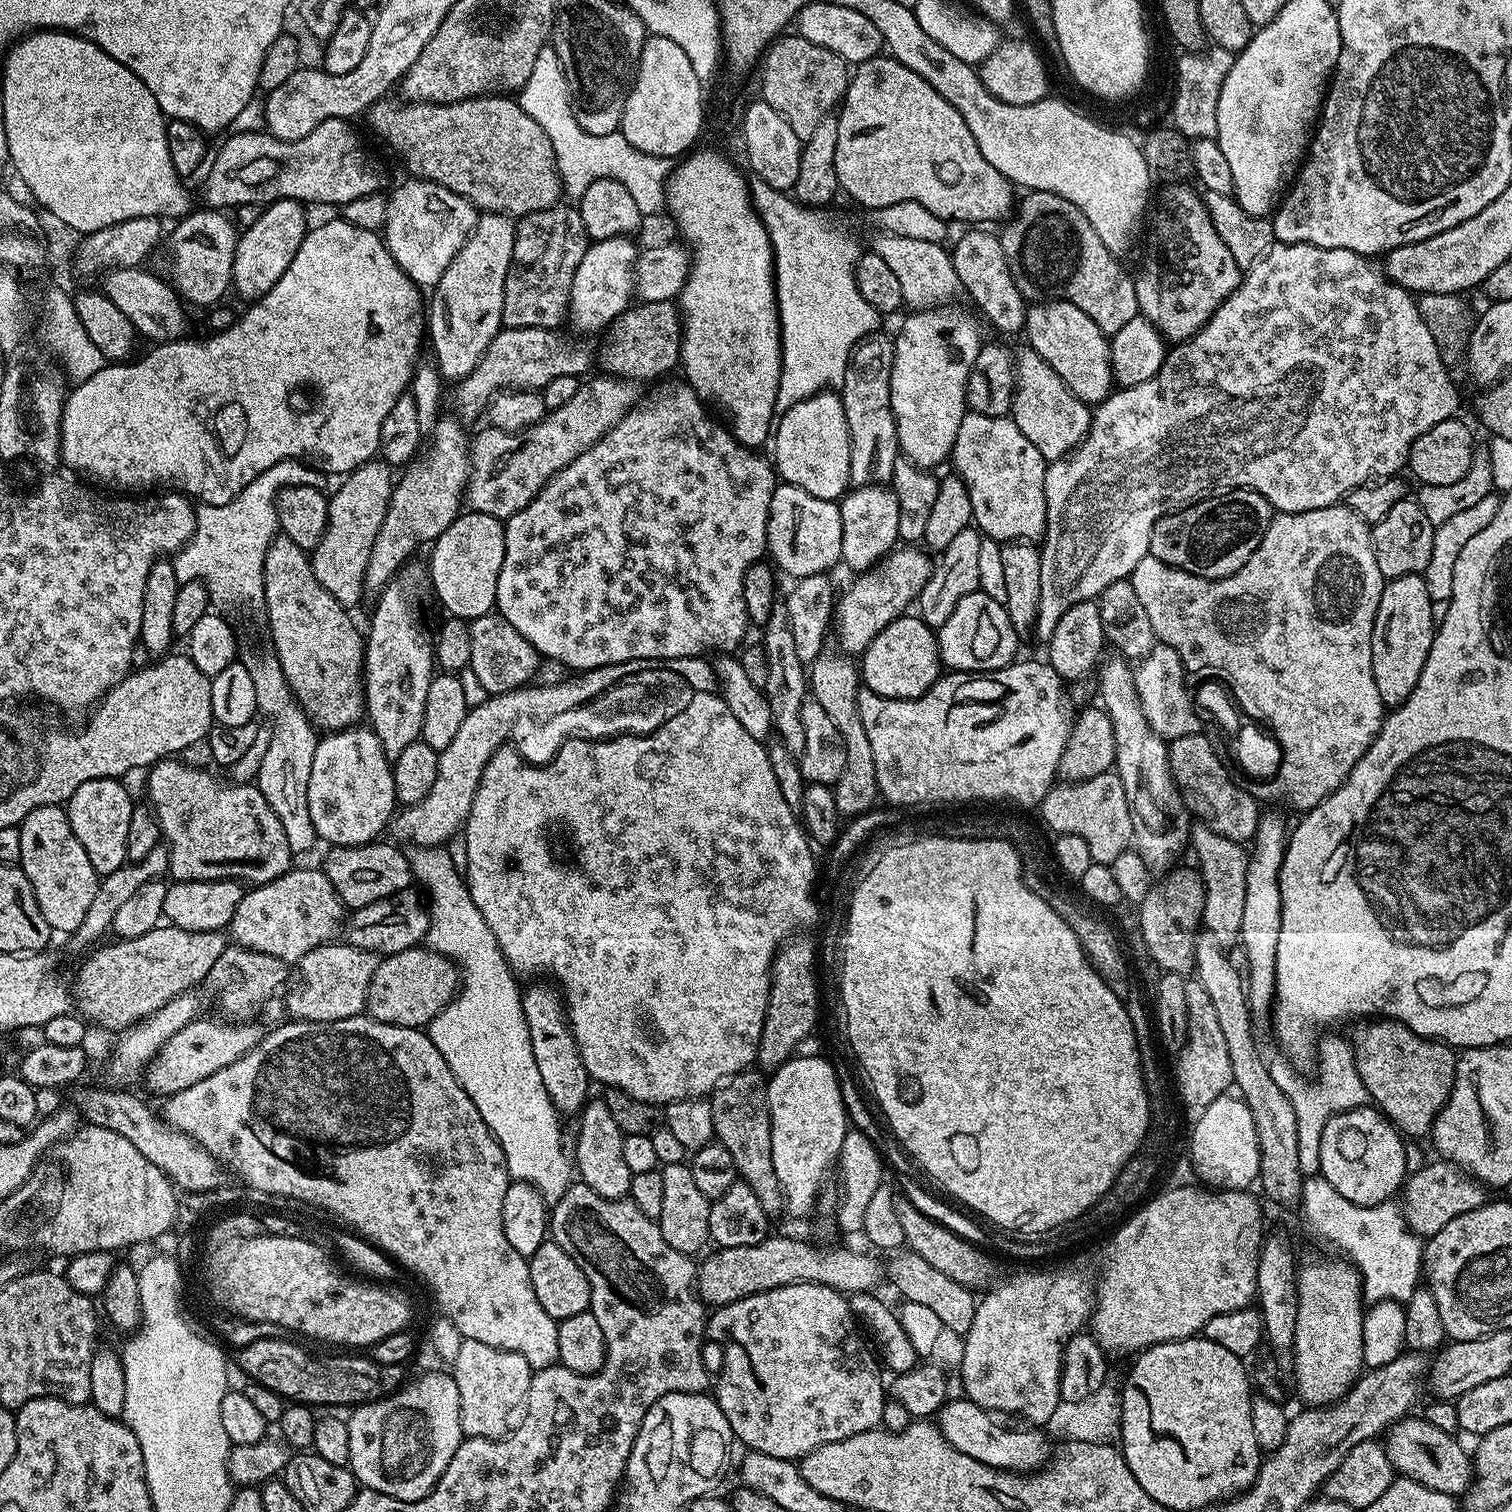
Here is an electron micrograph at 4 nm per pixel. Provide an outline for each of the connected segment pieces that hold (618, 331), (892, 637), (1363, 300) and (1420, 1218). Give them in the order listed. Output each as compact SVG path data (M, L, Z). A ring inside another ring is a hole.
M673 301L637 303L612 321L603 337L604 349L598 352L598 364L604 367L601 369L607 375L633 382L664 376L680 363L681 335L682 317L679 307Z
M919 615L899 616L870 642L859 661L858 671L863 687L879 696L895 700L913 700L925 696L942 675L936 632Z
M1273 244L1258 262L1243 273L1240 284L1214 310L1214 314L1189 340L1167 349L1162 366L1154 378L1138 382L1138 386L1120 388L1095 405L1092 421L1084 441L1073 448L1062 460L1053 460L1046 467L1046 530L1042 537L1040 565L1042 586L1038 594L1038 618L1035 639L1046 642L1058 626L1058 618L1078 602L1096 600L1110 582L1131 577L1134 566L1149 555L1150 534L1156 523L1177 508L1183 508L1205 499L1221 490L1249 488L1262 494L1276 512L1305 512L1339 505L1358 486L1394 476L1408 463L1410 446L1430 426L1446 422L1457 415L1460 396L1452 381L1449 365L1440 357L1434 334L1426 326L1420 313L1417 297L1385 277L1367 256L1345 248L1323 248L1313 244Z
M1436 1158L1433 1164L1425 1163L1405 1179L1402 1189L1404 1221L1407 1222L1410 1231L1421 1238L1427 1238L1438 1234L1438 1230L1442 1230L1446 1222L1454 1222L1458 1214L1478 1210L1483 1204L1489 1203L1490 1196L1487 1194L1489 1195L1485 1185L1461 1170L1458 1165L1449 1164L1443 1158Z

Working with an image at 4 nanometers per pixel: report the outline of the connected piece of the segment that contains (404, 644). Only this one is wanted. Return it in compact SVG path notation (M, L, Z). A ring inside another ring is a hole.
M408 562L392 577L392 581L375 597L376 609L372 612L372 625L366 628L366 647L364 650L364 703L366 720L372 733L382 742L382 750L389 761L394 762L398 754L410 742L420 739L422 714L426 714L426 694L430 691L430 682L434 675L434 644L424 633L424 626L418 616L420 587L426 584L426 568L420 564Z

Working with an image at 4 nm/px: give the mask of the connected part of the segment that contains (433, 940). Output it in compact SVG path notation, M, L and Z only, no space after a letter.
M416 846L411 849L413 852L407 853L415 883L424 887L422 892L426 897L429 916L427 947L455 962L462 981L456 997L430 1021L426 1031L430 1042L438 1046L438 1054L446 1058L446 1066L450 1066L464 1087L464 1092L470 1094L474 1106L478 1106L478 1114L482 1114L486 1126L502 1146L509 1177L513 1181L521 1180L535 1186L543 1194L545 1204L551 1206L559 1202L562 1194L566 1194L568 1187L574 1183L574 1160L569 1153L568 1156L564 1153L564 1132L560 1129L562 1116L557 1112L554 1102L550 1102L550 1094L546 1094L546 1086L542 1086L542 1074L538 1074L538 1062L534 1062L530 1030L524 1017L521 985L516 985L517 977L494 938L494 930L486 926L486 918L482 918L478 906L474 906L474 898L470 898L465 877L457 861L456 864L452 861L448 850L444 846Z

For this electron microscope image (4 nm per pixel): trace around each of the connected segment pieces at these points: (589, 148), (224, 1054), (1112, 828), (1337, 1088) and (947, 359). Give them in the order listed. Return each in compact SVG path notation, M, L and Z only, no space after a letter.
M545 46L538 50L534 70L530 70L530 78L526 78L524 87L519 89L518 103L530 118L534 118L534 122L538 122L538 126L542 126L542 130L546 130L546 138L550 138L550 146L554 150L560 182L567 195L569 192L572 198L579 198L586 194L590 182L598 182L598 178L614 178L614 182L622 182L622 186L626 186L626 191L638 205L641 217L648 218L665 211L664 186L672 175L673 161L634 150L618 130L610 134L586 134L572 112L568 83L555 48Z
M194 1019L182 1030L178 1030L178 1034L174 1034L174 1038L170 1038L166 1042L166 1046L144 1069L142 1073L143 1083L148 1083L149 1090L157 1092L160 1098L178 1094L182 1090L194 1086L194 1082L202 1082L202 1078L210 1078L210 1074L218 1074L218 1070L238 1062L238 1058L242 1058L247 1052L254 1050L254 1046L258 1046L266 1035L265 1029L260 1029L256 1022L223 1022L224 1024L218 1024L214 1020L204 1019Z
M1115 771L1103 772L1094 778L1057 782L1039 804L1038 812L1044 815L1044 820L1053 828L1056 834L1078 834L1090 846L1093 864L1112 865L1118 854L1129 851L1133 847L1132 823L1130 822L1130 806L1126 802L1126 790L1122 790L1122 782Z
M1328 1038L1323 1042L1318 1058L1318 1082L1314 1086L1309 1086L1289 1065L1289 1061L1281 1061L1272 1062L1268 1073L1294 1106L1298 1135L1298 1166L1301 1175L1310 1177L1317 1175L1320 1170L1322 1132L1326 1122L1340 1112L1365 1107L1370 1097L1366 1088L1362 1086L1362 1078L1358 1074L1352 1048L1347 1039Z
M941 306L913 311L904 320L900 333L895 333L894 366L890 374L890 406L896 419L896 442L899 451L913 460L920 468L936 470L940 463L952 455L952 447L958 438L958 426L966 411L964 391L968 375L982 347L980 328L975 315L967 316L957 306Z

